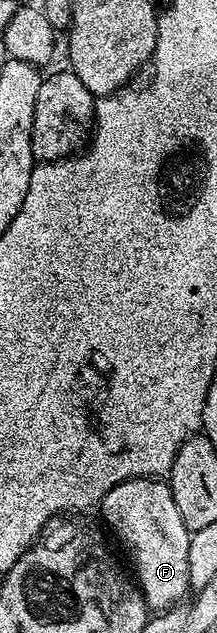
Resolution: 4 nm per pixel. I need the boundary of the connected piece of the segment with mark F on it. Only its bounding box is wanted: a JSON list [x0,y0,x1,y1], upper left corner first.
[100,477,192,611]

